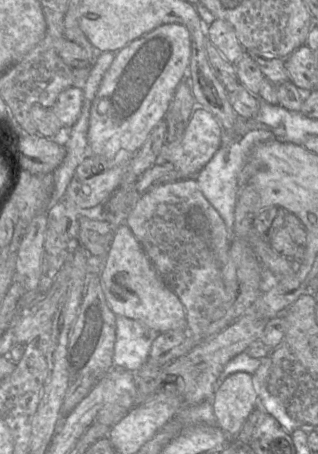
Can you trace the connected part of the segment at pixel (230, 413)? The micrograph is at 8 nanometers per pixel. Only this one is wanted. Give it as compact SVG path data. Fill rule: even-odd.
M235 372L214 389L212 406L217 425L230 437L237 435L258 406L252 375Z

